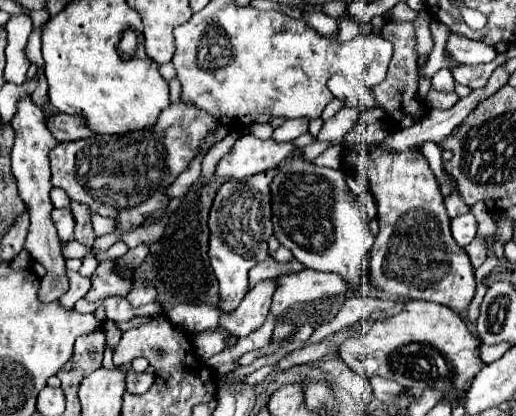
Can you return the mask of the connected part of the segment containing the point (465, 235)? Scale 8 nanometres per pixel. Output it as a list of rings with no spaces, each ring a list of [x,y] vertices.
[[[467,213],[467,215],[459,215],[459,217],[451,219],[451,233],[453,233],[453,239],[457,241],[457,245],[465,247],[477,235],[477,221],[475,221],[475,217],[471,213]]]

